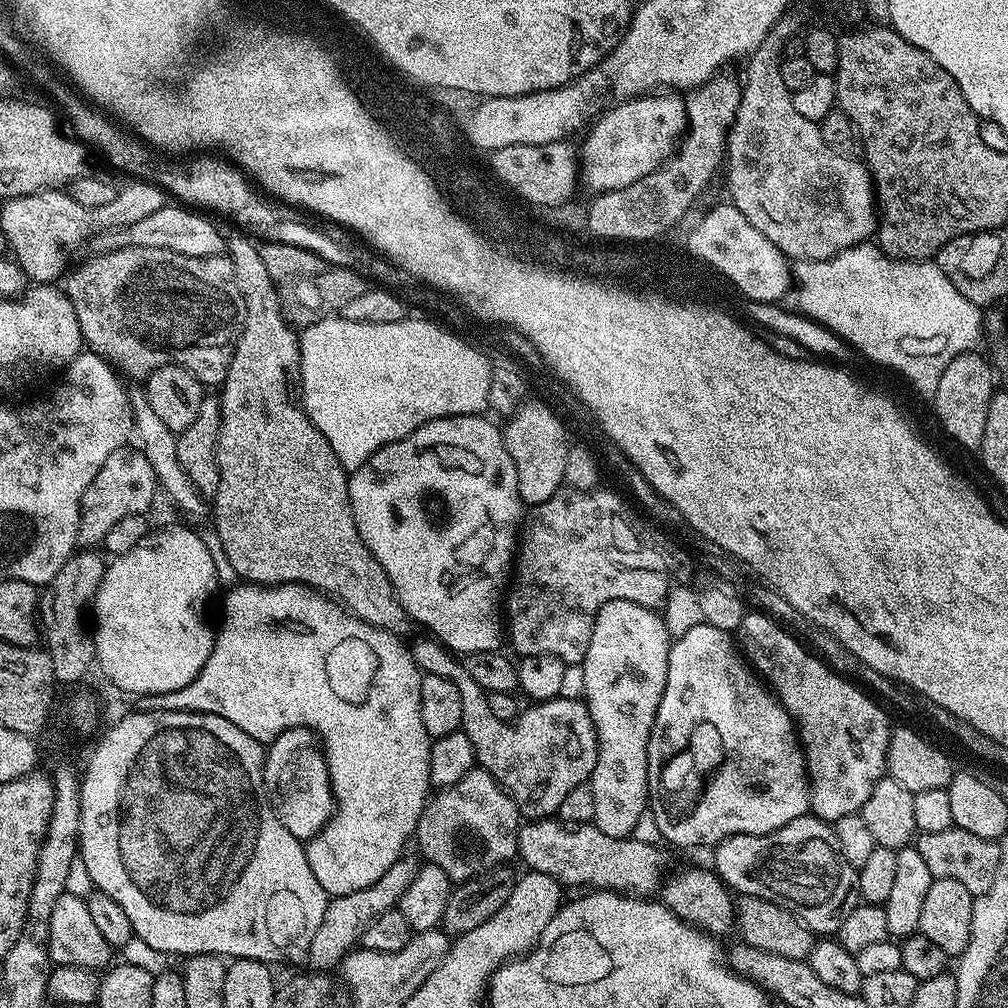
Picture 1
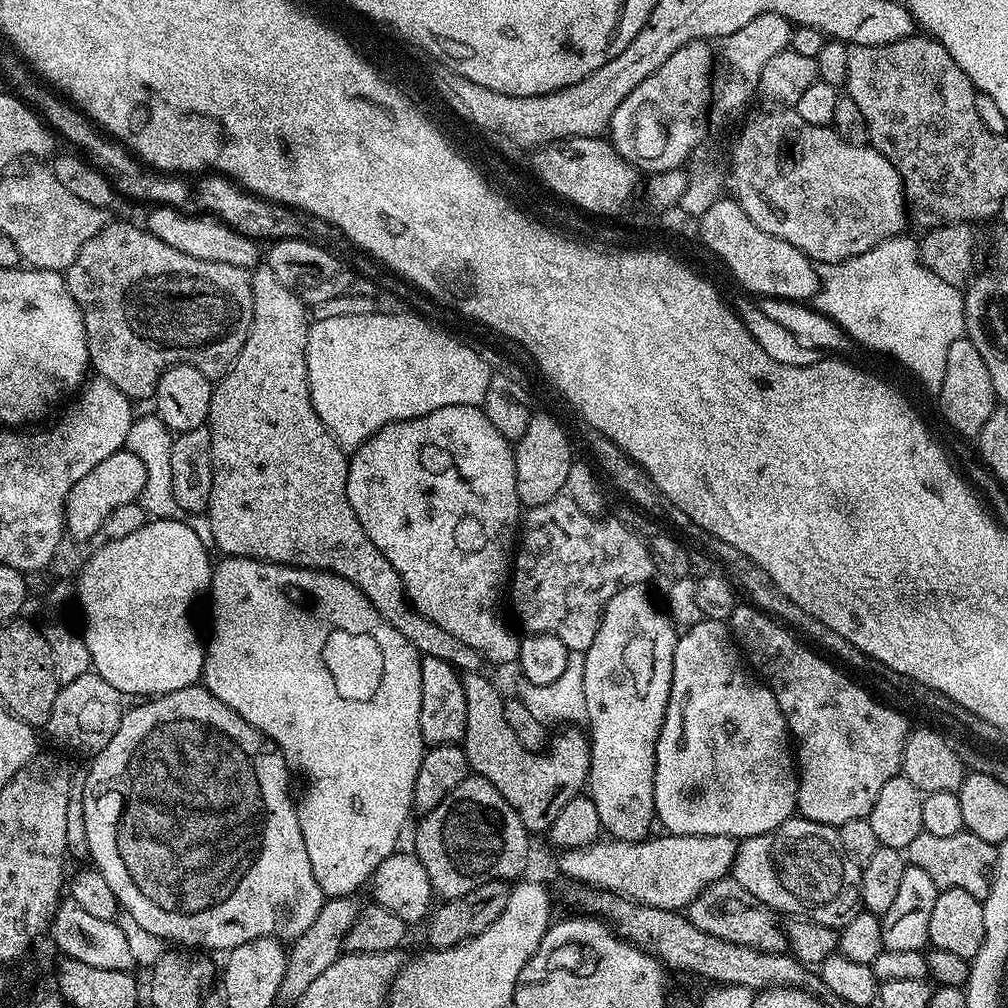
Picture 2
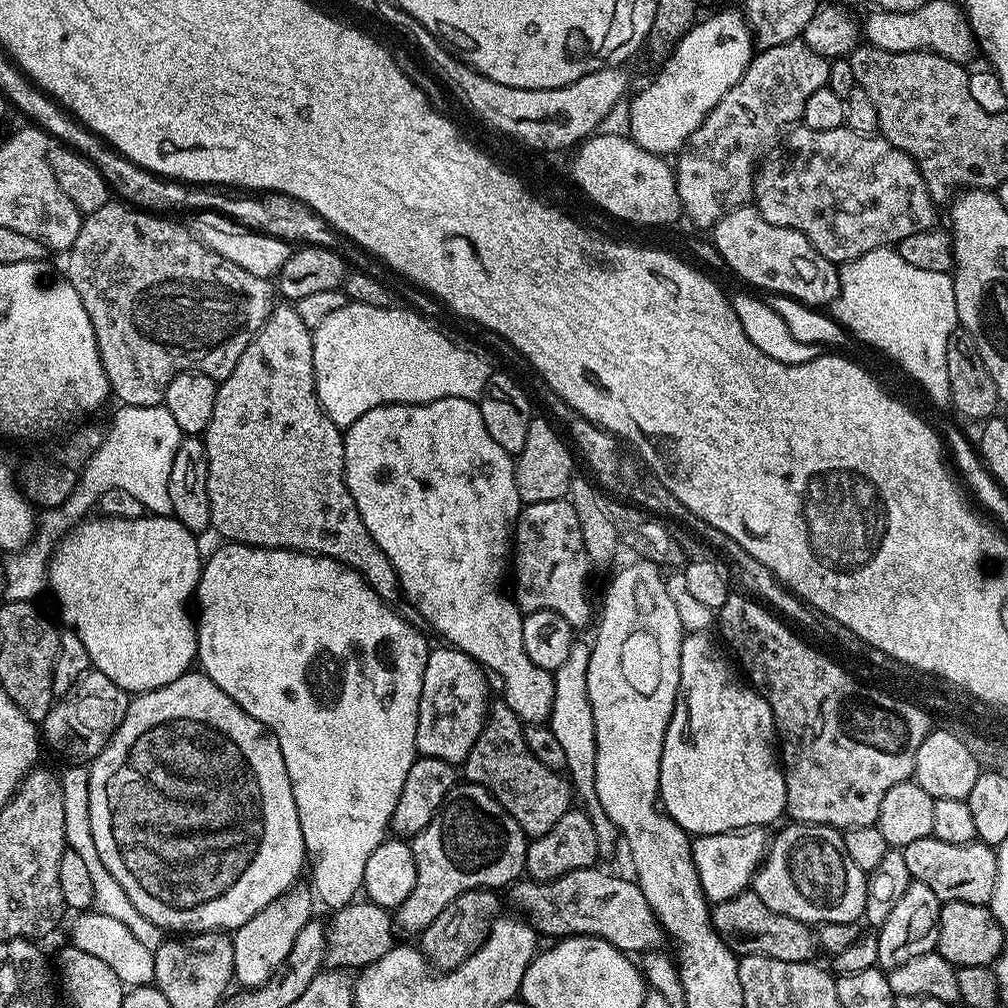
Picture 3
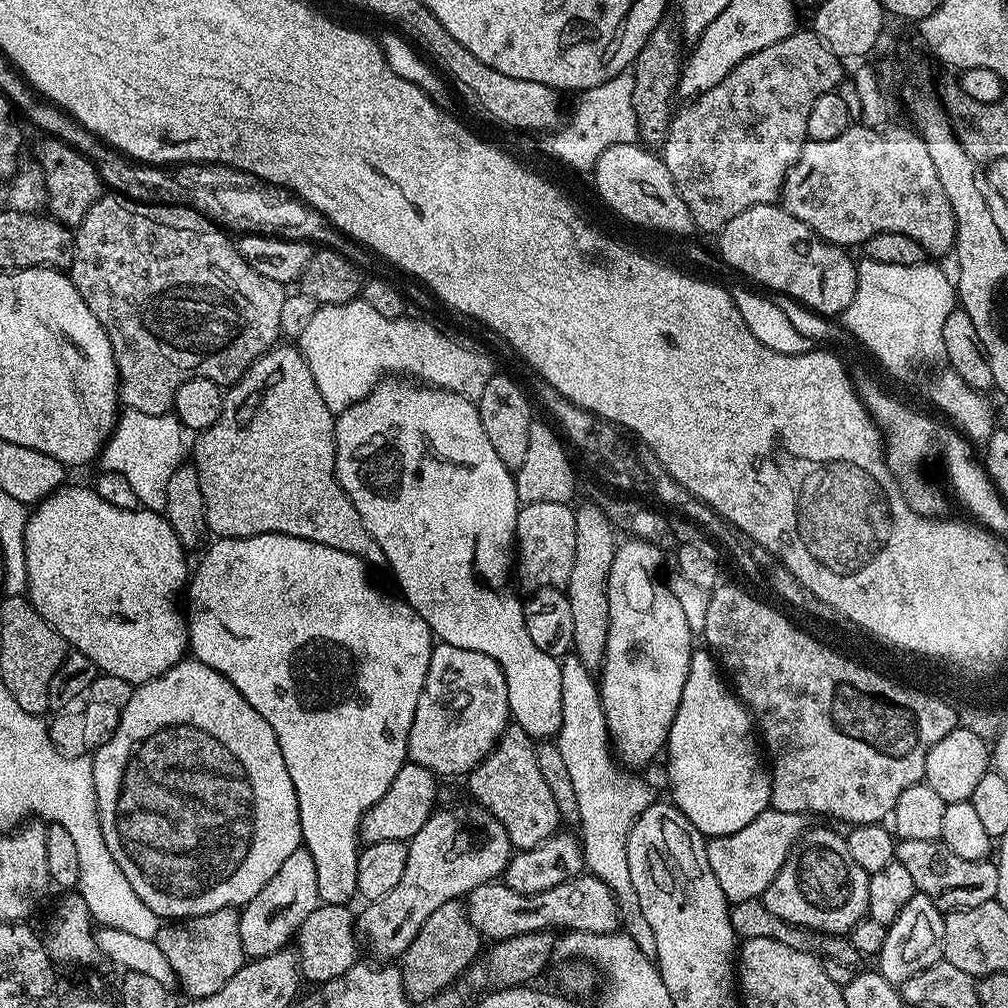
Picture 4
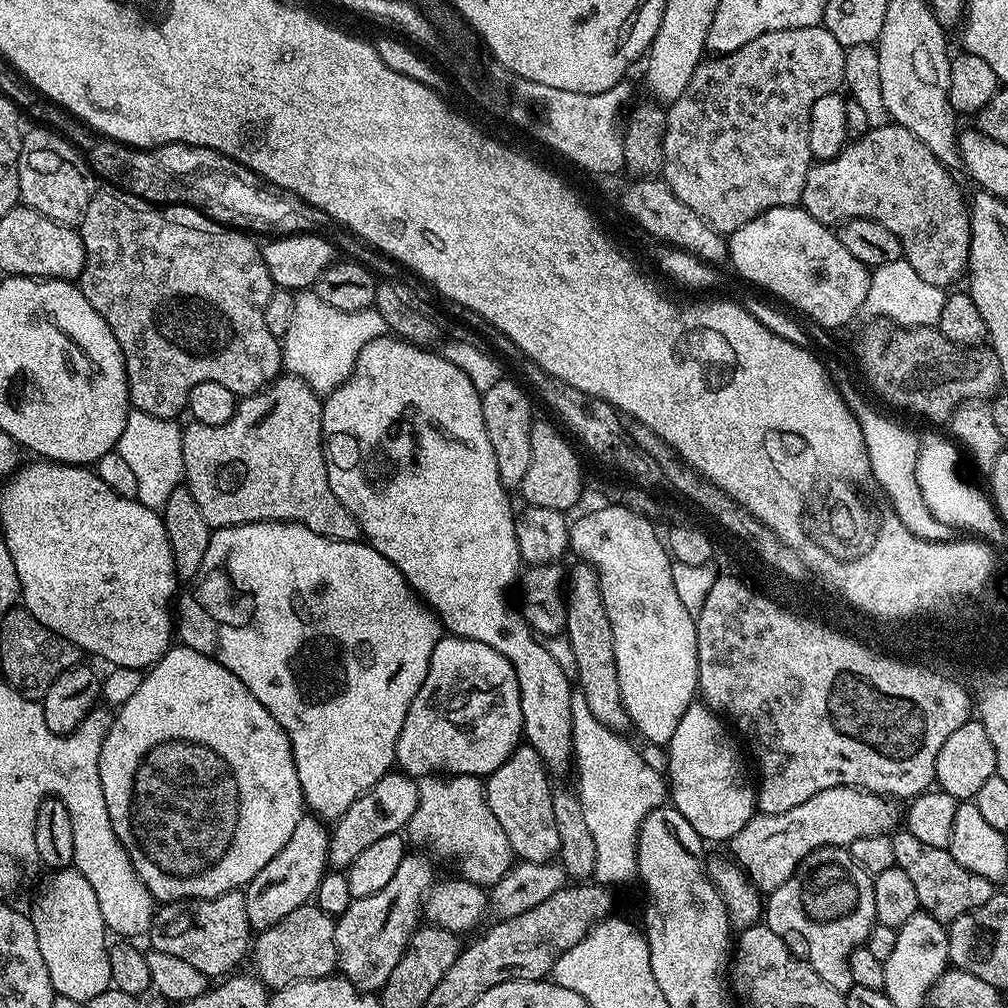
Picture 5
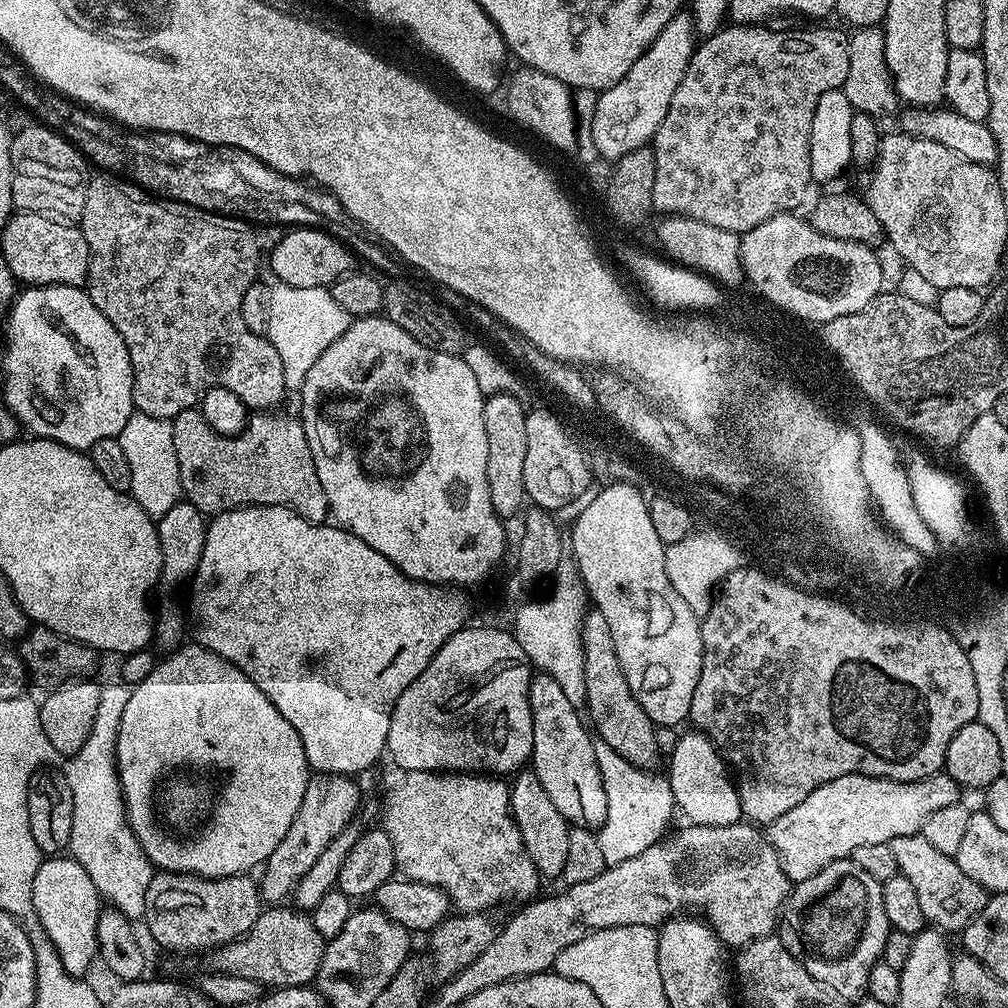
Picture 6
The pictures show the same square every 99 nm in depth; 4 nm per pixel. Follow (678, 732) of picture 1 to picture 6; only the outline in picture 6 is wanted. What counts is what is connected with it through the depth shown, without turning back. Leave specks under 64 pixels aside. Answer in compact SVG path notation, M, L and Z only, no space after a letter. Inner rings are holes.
M688 730L685 736L684 733L677 735L676 745L669 760L672 761L668 764L666 775L676 799L679 815L684 815L688 824L730 826L741 823L742 813L736 781L730 775L723 756L716 751L708 736L695 730Z

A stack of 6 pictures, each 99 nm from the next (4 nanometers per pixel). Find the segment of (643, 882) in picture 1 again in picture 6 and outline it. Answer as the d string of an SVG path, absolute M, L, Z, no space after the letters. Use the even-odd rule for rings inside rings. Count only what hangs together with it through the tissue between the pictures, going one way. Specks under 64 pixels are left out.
M842 774L842 778L834 778L830 782L826 782L822 786L818 786L818 790L814 790L814 794L810 794L804 801L798 802L798 806L794 806L794 810L786 810L786 814L782 814L782 818L778 818L774 823L767 825L766 839L771 844L773 850L778 854L782 870L788 875L789 881L799 882L810 878L814 874L818 874L818 870L822 870L822 866L826 866L835 860L846 860L851 857L854 850L858 850L858 846L871 846L873 844L889 844L894 838L899 836L914 836L923 829L926 818L930 814L934 814L934 810L942 810L946 806L954 806L961 803L962 789L960 785L954 782L954 778L950 778L946 774L937 774L935 776L927 776L921 780L887 780L881 776L863 776L862 774Z

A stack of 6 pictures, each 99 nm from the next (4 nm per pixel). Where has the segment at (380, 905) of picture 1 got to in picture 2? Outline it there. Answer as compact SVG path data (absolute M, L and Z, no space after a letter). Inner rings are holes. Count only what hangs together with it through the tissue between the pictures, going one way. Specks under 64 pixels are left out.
M355 895L334 896L325 899L322 910L318 910L318 918L314 918L314 926L310 926L310 930L306 930L306 934L302 934L298 939L291 941L286 952L288 961L280 987L279 999L281 1001L295 1002L298 998L302 998L302 994L306 994L306 989L326 969L334 966L336 959L345 951L344 939L346 934L350 934L354 922L360 916L362 904L356 899Z

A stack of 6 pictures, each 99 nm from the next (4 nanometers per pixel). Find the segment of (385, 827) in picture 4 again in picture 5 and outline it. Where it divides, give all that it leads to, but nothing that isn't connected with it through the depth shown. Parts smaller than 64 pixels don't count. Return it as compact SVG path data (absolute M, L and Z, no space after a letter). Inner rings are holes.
M389 774L374 782L374 786L362 793L333 825L328 844L329 865L336 870L346 870L358 854L362 854L366 846L374 846L378 838L403 833L419 797L417 781L407 774Z

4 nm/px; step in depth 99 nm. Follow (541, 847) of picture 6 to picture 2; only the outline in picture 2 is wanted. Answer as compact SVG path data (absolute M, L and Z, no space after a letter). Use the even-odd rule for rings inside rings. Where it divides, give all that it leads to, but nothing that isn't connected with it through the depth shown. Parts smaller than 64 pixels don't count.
M479 671L465 672L460 676L462 694L466 698L466 730L462 747L468 759L468 767L475 775L489 780L498 790L498 794L502 794L502 798L506 798L506 802L510 802L510 806L514 806L518 818L522 818L529 833L547 833L554 818L558 818L558 810L562 810L562 806L566 806L566 802L570 802L570 798L581 795L582 789L587 785L588 767L592 757L589 737L583 727L568 726L557 731L560 732L557 736L555 733L551 737L545 751L526 750L526 746L522 746L522 742L518 742L518 738L514 738L514 730L510 730L510 722L506 722L505 697L500 696L499 690L484 675L483 671Z

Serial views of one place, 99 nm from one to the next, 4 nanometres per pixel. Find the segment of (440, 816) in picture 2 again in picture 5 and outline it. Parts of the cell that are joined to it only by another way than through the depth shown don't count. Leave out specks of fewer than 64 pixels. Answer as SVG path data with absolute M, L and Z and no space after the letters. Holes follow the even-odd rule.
M405 854L394 878L390 878L378 894L355 897L336 920L336 962L339 971L361 992L379 993L421 923L424 898L437 876L432 869L433 861L427 855L416 855L420 856Z

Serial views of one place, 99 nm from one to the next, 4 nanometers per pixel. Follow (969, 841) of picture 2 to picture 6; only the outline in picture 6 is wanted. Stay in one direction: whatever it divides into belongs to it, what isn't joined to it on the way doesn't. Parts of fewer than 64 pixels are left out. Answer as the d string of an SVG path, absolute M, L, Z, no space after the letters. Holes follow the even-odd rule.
M923 834L899 836L888 844L894 850L894 858L898 861L898 873L914 885L918 893L918 903L922 905L922 914L931 927L945 933L959 933L986 906L989 893L984 891L974 878L970 878L958 866L955 856L947 856L934 850L930 842L926 842Z

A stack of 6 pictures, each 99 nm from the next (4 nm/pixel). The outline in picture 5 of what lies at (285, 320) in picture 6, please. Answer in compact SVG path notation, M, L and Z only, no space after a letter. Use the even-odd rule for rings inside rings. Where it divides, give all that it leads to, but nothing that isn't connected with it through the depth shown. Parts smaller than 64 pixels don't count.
M301 291L295 297L292 321L282 337L284 368L291 375L305 380L317 394L333 392L346 383L356 369L358 354L371 340L377 340L385 332L384 319L375 307L343 312L334 310L334 306L326 306L326 302L318 299L315 291Z

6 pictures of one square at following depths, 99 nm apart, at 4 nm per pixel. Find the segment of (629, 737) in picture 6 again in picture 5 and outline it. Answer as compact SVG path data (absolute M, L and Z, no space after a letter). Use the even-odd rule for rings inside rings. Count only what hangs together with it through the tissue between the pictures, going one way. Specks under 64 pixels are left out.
M576 562L572 572L570 568L566 576L566 599L568 610L564 632L570 650L574 650L574 680L578 690L586 698L586 706L590 706L590 714L594 714L594 718L598 718L602 726L606 726L611 732L627 733L630 721L624 709L622 694L618 690L618 666L614 662L614 630L610 626L610 618L606 618L606 606L602 602L598 576L589 564Z

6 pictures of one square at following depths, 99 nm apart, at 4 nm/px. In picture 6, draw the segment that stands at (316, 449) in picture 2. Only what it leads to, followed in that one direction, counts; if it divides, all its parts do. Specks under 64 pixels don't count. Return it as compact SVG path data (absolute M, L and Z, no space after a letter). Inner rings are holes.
M187 408L182 414L173 416L170 423L174 430L174 454L178 454L183 499L209 517L246 506L282 506L294 510L312 524L325 523L330 516L328 499L322 482L318 482L318 470L314 470L306 430L295 415L283 416L282 413L280 410L260 410L249 415L248 425L237 436L223 436L210 430L196 408Z

